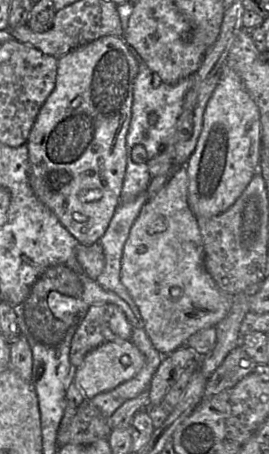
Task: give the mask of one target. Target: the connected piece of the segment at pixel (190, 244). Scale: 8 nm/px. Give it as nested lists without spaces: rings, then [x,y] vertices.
[[[177,167],[166,185],[141,208],[124,244],[121,282],[137,305],[153,346],[163,356],[185,345],[187,339],[197,331],[215,327],[229,312],[234,295],[221,291],[206,269],[197,217],[188,203],[186,167]]]

